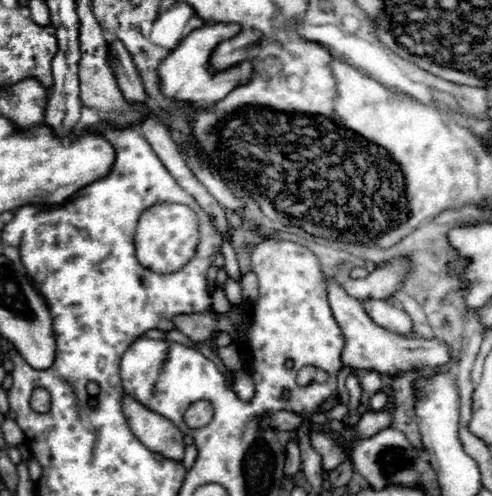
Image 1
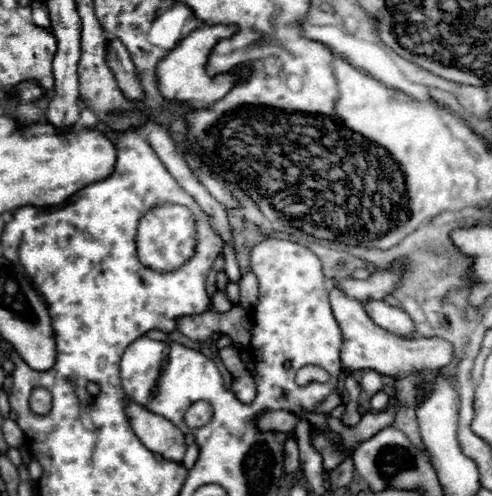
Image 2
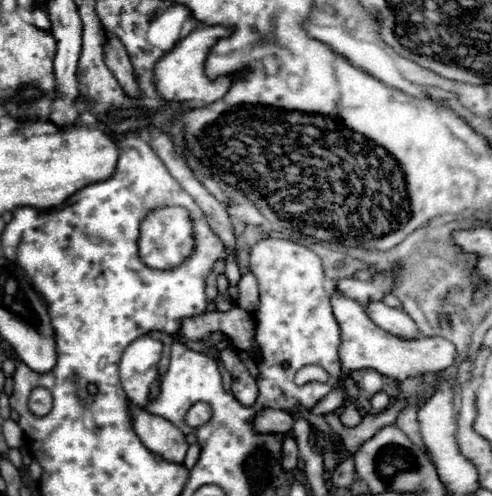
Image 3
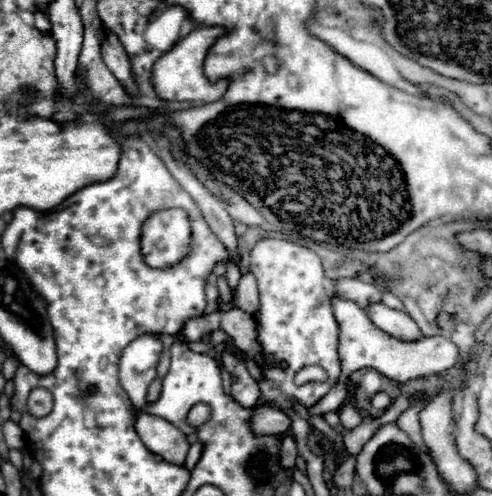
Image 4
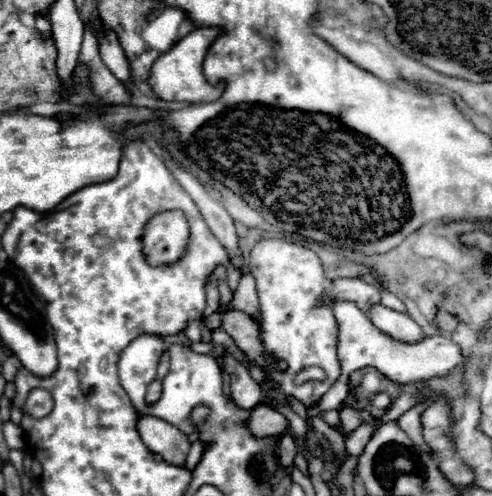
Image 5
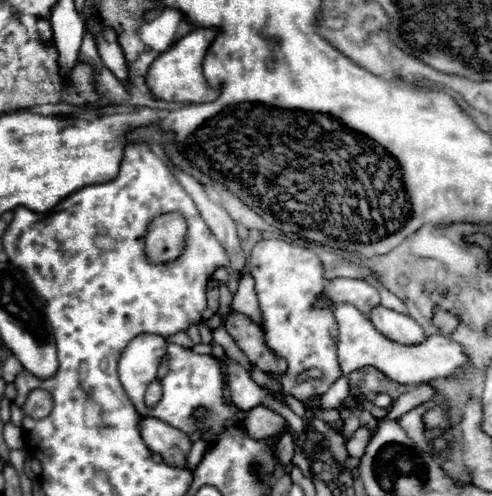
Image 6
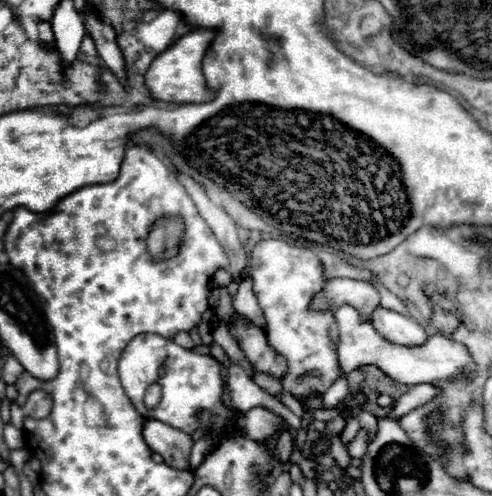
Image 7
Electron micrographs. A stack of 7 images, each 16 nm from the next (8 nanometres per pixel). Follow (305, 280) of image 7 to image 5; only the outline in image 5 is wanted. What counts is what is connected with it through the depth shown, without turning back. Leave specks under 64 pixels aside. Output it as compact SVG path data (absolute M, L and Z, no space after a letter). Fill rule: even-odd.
M260 240L252 252L249 262L250 273L256 280L256 288L260 306L260 330L264 346L276 358L288 360L286 372L268 372L268 378L278 384L278 388L262 386L266 396L278 400L286 406L286 398L298 398L306 406L320 400L328 388L340 376L340 362L336 354L336 318L328 304L326 292L330 288L330 280L324 276L320 258L304 246L286 240ZM308 366L318 366L326 372L326 380L308 380L304 384L296 384L294 378L300 370Z

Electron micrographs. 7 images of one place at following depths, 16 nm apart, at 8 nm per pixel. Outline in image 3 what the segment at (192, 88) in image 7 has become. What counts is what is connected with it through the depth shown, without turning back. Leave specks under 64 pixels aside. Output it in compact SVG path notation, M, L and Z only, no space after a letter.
M198 26L196 30L192 30L188 34L188 38L180 40L170 52L166 52L154 66L154 86L156 86L156 92L172 102L194 102L194 104L212 104L216 100L220 100L228 88L230 88L230 78L228 76L220 76L218 80L208 80L208 76L204 74L204 62L206 62L206 56L212 48L212 44L218 40L218 38L224 38L228 36L232 30L230 28L224 28L224 26Z

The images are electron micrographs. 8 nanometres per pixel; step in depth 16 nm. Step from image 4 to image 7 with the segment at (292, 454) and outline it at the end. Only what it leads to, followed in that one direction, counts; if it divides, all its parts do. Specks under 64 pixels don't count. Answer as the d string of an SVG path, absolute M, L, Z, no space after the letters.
M282 428L278 434L276 434L276 454L282 462L288 462L290 460L290 454L294 450L294 436L288 428Z

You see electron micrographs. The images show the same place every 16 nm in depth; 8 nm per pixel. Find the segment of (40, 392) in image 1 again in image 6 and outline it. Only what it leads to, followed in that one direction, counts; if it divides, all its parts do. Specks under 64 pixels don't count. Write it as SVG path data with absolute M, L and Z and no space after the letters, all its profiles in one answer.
M35 389L29 394L24 407L26 409L12 409L11 411L12 413L16 412L21 414L20 421L14 421L14 418L11 419L11 422L16 426L21 427L22 418L25 415L34 419L41 419L49 415L53 407L53 401L48 392L42 389Z

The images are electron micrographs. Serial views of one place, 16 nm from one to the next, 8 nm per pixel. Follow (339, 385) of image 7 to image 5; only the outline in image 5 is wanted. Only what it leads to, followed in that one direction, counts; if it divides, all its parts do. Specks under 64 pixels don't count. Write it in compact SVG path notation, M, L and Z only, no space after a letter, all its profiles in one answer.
M334 302L332 310L334 310L334 318L338 322L338 358L340 358L340 366L342 366L342 376L320 398L318 406L308 408L310 416L324 412L324 410L338 410L348 396L348 374L354 370L360 370L360 368L374 366L390 380L400 382L400 384L410 384L410 382L424 382L430 378L448 376L452 370L466 364L466 358L462 356L462 348L444 336L428 336L418 344L400 344L400 342L384 336L370 322L370 318L364 312L360 312L352 302Z

